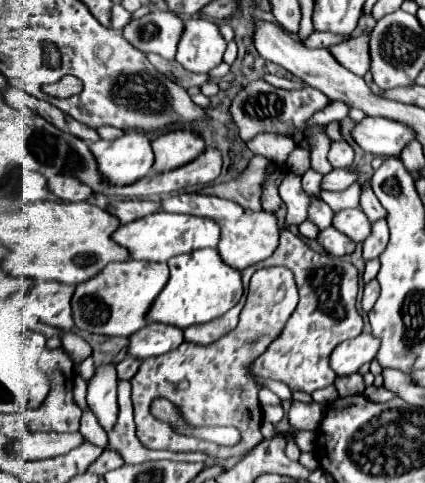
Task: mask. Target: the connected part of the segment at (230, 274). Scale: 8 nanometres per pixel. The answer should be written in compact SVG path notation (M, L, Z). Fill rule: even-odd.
M215 248L175 256L167 264L171 270L171 278L165 286L165 292L161 292L161 296L157 296L157 300L153 302L153 308L149 308L149 322L171 324L183 330L225 314L239 302L243 294L241 274L227 266Z

